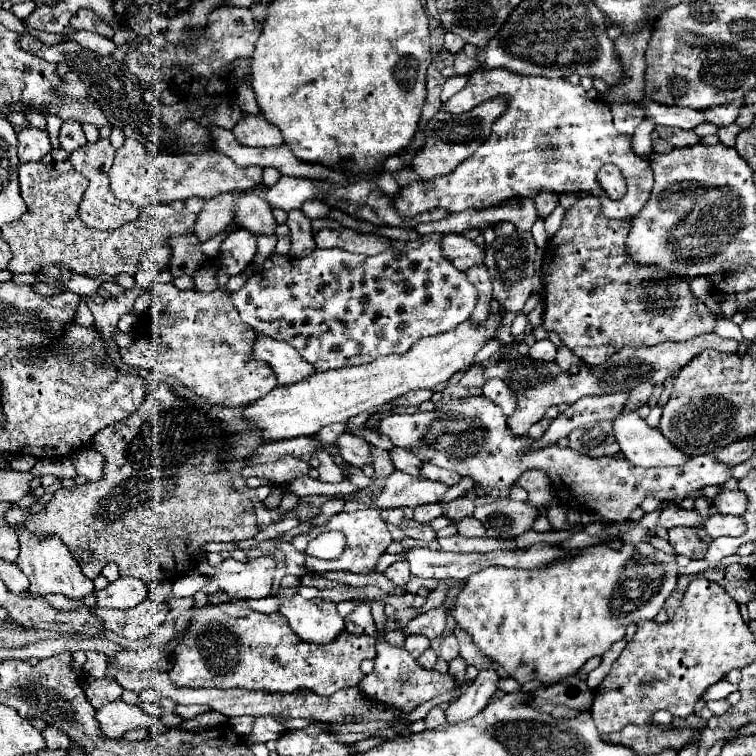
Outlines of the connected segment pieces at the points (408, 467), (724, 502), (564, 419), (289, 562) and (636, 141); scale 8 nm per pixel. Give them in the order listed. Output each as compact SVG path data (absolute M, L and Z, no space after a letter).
M393 449L389 451L391 453L391 461L395 463L395 467L403 473L409 473L409 475L415 475L415 477L423 477L419 475L421 467L423 467L423 461L421 459L415 459L415 455L411 455L411 451L403 451L403 449Z
M723 489L715 499L715 509L721 515L735 515L741 517L743 511L747 511L747 495L743 495L743 491L729 491Z
M629 391L617 393L617 395L599 395L599 397L583 397L573 405L567 405L549 425L549 429L543 433L541 439L533 441L529 451L537 451L549 445L555 445L561 437L567 437L573 429L601 421L601 419L615 419L621 415L625 399L629 397Z
M280 536L269 539L269 541L277 542L280 551L284 553L288 574L302 577L307 573L304 553L298 552L290 542L282 540Z
M641 123L633 135L633 151L643 155L643 159L651 155L651 131L653 131L653 123Z

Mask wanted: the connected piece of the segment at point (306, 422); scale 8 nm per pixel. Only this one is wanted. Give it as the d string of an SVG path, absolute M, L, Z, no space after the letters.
M491 315L485 325L461 323L455 331L447 331L435 337L423 337L411 351L403 355L379 357L367 365L343 367L335 371L315 373L299 383L287 387L275 387L265 397L243 407L243 419L255 429L263 431L265 441L293 439L299 435L317 435L321 427L331 423L347 423L351 417L365 413L377 405L389 403L413 389L433 389L439 383L451 379L453 373L463 367L471 367L473 355L497 333L501 327L501 315Z

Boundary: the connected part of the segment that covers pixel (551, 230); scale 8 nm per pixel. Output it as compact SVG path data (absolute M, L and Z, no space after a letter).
M557 205L555 211L545 219L545 229L547 229L549 237L553 237L559 231L559 227L563 223L563 217L565 217L565 209L561 205Z

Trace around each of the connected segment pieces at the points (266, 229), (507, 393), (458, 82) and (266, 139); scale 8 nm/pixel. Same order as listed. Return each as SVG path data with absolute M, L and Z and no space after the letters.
M241 195L233 205L233 219L255 235L271 235L277 227L271 207L257 195Z
M489 379L485 381L483 385L483 395L487 399L491 399L495 405L499 405L503 409L505 415L513 415L515 409L517 409L517 399L515 399L515 393L499 379Z
M453 75L447 79L447 83L443 85L443 93L441 93L441 101L445 103L451 95L455 95L457 91L461 91L467 83L467 75Z
M245 115L233 129L235 139L247 147L279 147L281 131L257 115Z

